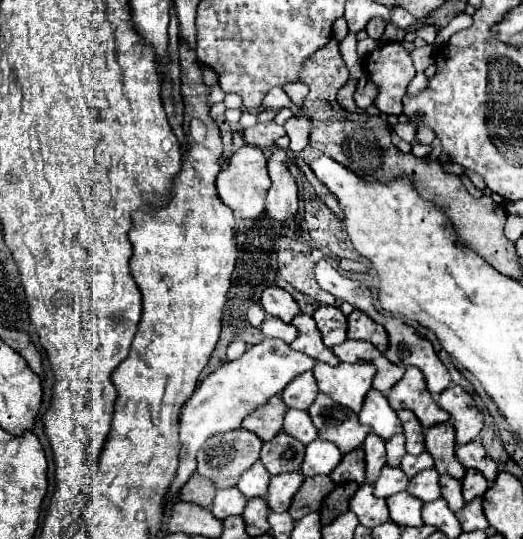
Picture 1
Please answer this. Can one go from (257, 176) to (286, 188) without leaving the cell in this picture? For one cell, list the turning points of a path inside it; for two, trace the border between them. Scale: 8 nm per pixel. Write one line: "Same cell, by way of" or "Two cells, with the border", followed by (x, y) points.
Two cells, with the border (264, 215), (264, 211), (266, 208), (266, 195), (272, 184), (268, 173), (267, 156)

